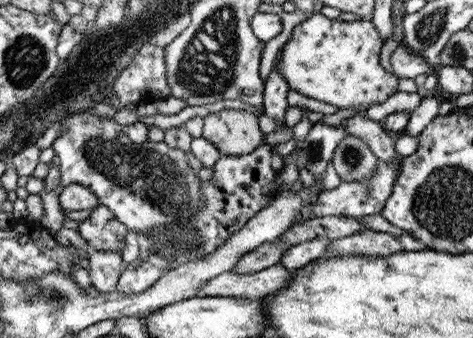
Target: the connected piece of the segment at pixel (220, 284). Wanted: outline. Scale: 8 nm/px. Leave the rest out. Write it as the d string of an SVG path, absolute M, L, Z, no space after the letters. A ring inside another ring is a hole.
M279 262L256 273L234 273L228 270L199 285L195 296L260 299L279 291L292 278L293 273Z

